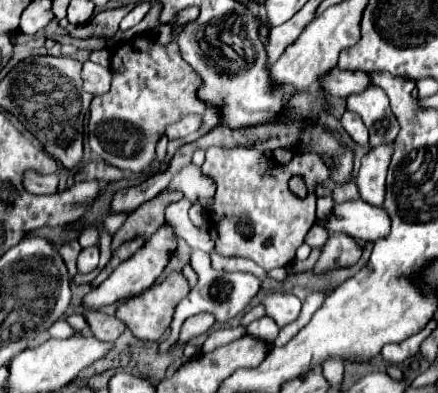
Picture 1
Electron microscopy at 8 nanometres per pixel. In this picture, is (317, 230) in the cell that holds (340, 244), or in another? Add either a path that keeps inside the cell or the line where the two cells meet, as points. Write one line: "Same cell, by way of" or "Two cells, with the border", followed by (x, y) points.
Two cells, with the border (322, 248), (324, 246), (324, 243), (326, 243), (326, 241), (328, 240), (329, 234)

